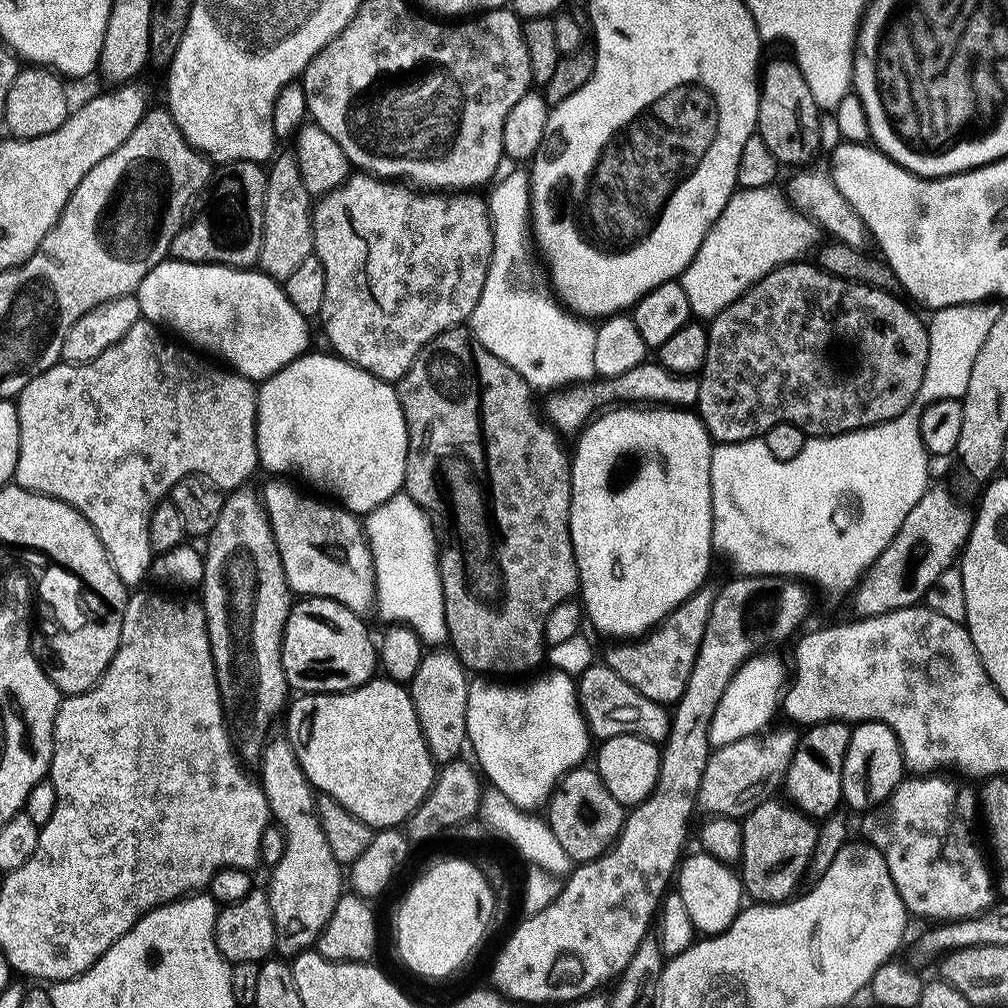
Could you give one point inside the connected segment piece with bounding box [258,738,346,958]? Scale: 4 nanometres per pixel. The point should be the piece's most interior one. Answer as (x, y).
(307, 885)

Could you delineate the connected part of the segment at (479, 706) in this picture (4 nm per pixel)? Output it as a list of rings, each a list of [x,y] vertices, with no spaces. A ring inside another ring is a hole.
[[[553,671],[551,675],[529,688],[491,688],[488,685],[491,683],[484,678],[473,679],[468,685],[468,743],[471,751],[476,751],[480,759],[479,771],[487,777],[491,787],[507,792],[513,802],[519,801],[520,795],[528,800],[547,801],[560,787],[560,781],[587,761],[584,759],[592,744],[594,748],[594,737],[580,710],[577,681],[564,672]]]

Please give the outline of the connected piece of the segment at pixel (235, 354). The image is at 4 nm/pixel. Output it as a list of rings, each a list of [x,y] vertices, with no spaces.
[[[169,259],[146,274],[138,299],[143,319],[169,333],[185,336],[190,343],[197,344],[192,345],[197,349],[205,348],[221,356],[229,369],[253,382],[269,380],[309,351],[309,317],[292,305],[277,281],[259,270],[181,264]]]

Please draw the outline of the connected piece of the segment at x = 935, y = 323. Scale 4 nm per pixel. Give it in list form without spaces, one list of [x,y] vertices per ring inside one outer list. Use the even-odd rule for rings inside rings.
[[[996,302],[964,304],[937,311],[928,324],[930,338],[930,362],[926,366],[926,378],[922,382],[919,403],[927,406],[941,402],[960,402],[970,385],[974,362],[990,336],[990,330],[998,322],[1002,311]]]

